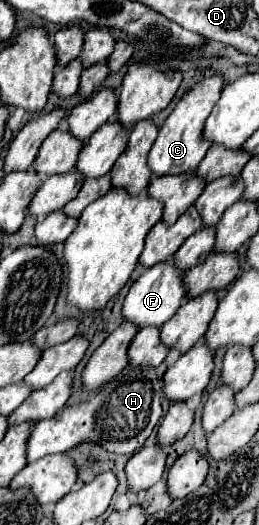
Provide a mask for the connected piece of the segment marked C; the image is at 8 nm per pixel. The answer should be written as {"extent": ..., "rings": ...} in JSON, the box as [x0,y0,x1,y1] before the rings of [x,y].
{"extent":[147,77,223,175],"rings":[[[211,77],[203,83],[197,83],[179,103],[177,107],[171,111],[171,115],[165,119],[165,123],[159,129],[159,135],[149,151],[147,157],[147,165],[153,171],[153,175],[181,175],[181,173],[189,173],[195,171],[197,165],[201,163],[201,159],[205,157],[209,143],[205,143],[201,139],[201,125],[205,123],[207,115],[211,113],[213,105],[217,103],[219,95],[223,89],[223,79],[221,77]]]}

